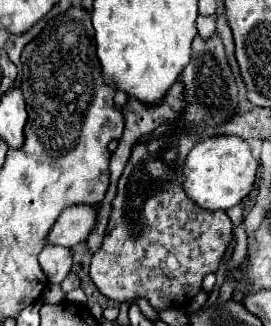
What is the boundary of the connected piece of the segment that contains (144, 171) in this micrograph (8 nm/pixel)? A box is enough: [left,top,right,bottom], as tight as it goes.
[89,34,239,310]

